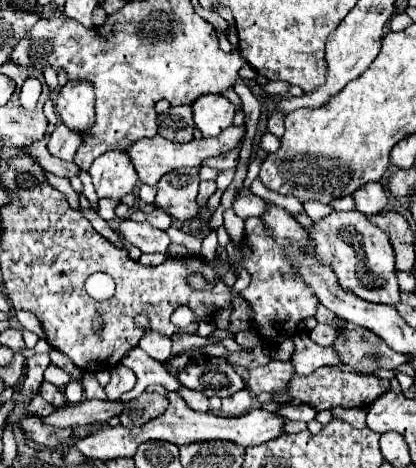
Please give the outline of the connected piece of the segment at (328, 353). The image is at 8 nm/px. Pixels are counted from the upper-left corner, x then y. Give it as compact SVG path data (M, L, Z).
M300 330L294 336L296 350L292 354L292 364L296 366L296 374L312 374L320 366L340 366L338 352L330 346L318 346L316 342L310 340L310 336Z

